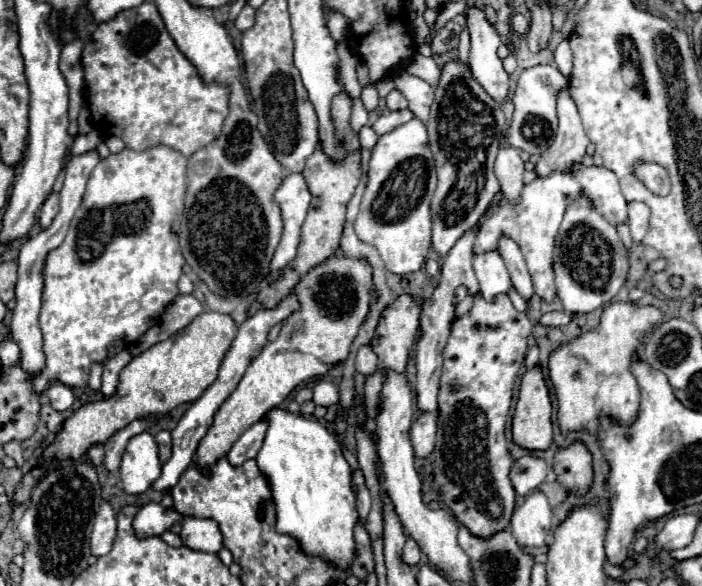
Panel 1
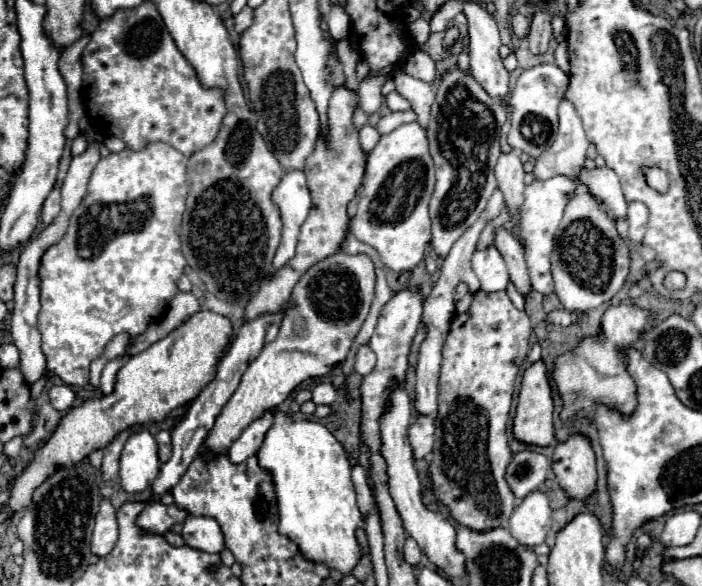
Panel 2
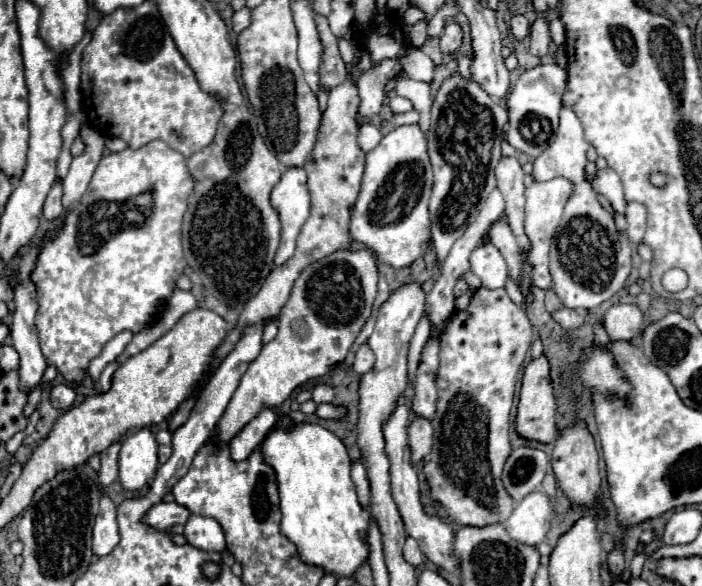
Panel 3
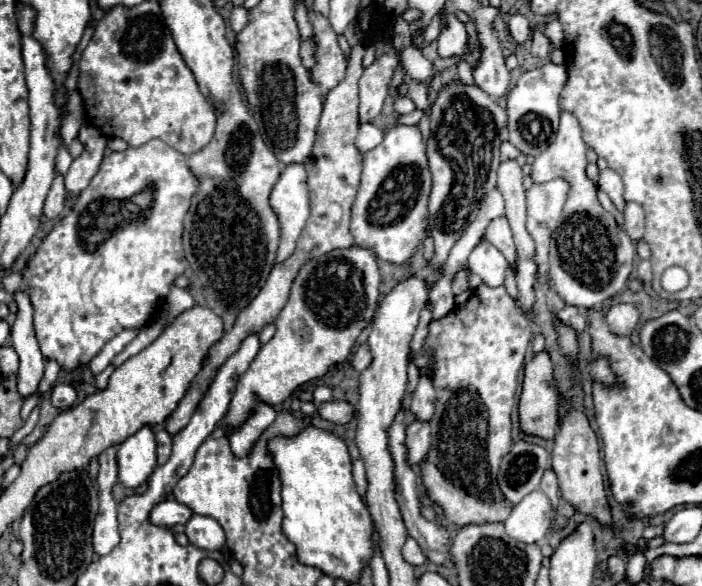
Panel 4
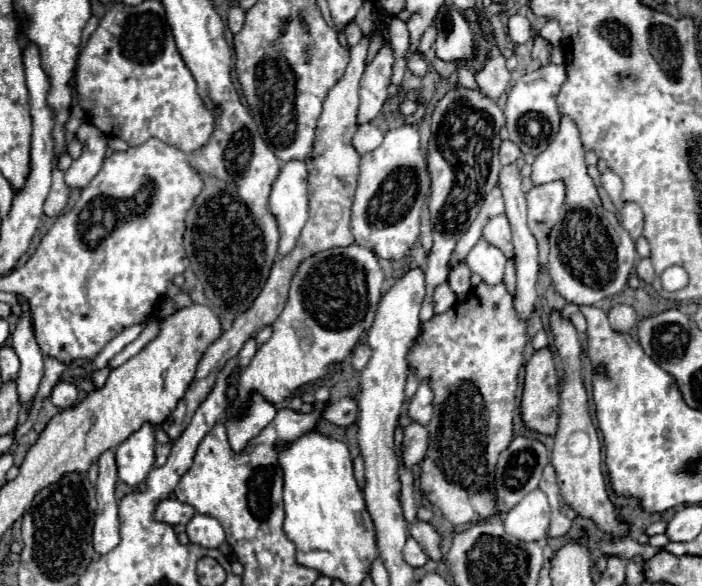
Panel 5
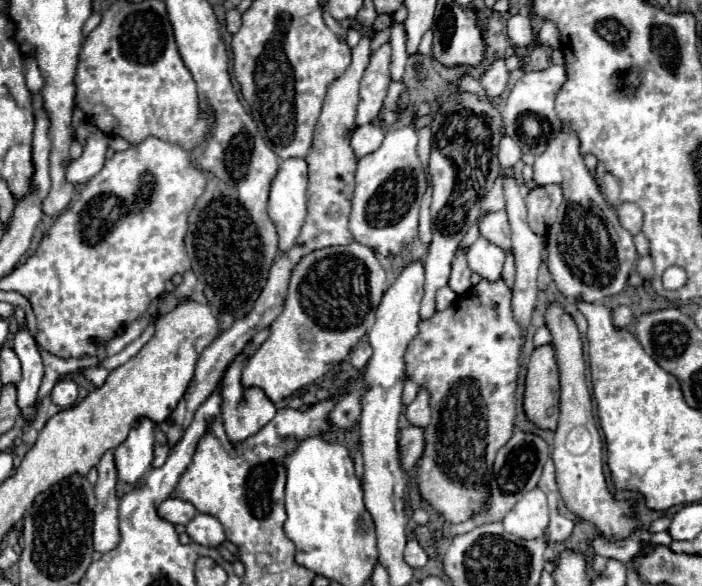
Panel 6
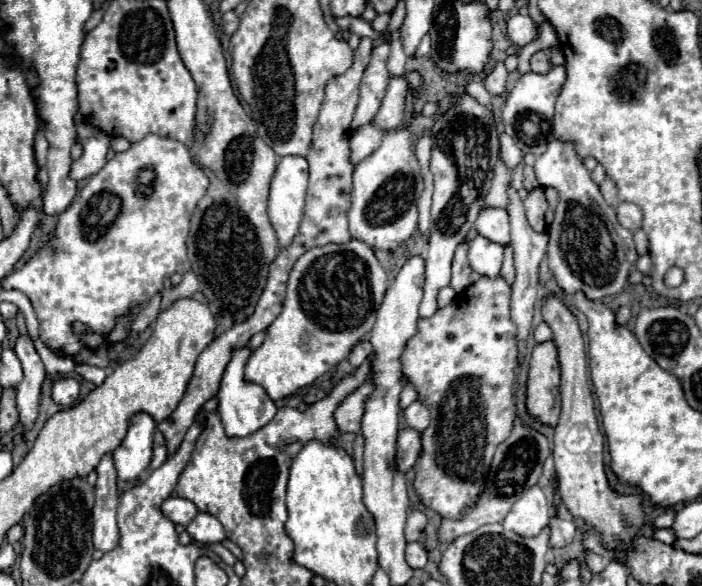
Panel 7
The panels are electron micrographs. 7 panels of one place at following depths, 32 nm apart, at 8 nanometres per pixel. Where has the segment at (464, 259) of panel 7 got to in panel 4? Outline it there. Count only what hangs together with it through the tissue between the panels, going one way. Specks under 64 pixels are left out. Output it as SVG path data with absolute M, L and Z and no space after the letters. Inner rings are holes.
M462 268L460 272L456 272L456 276L452 278L452 290L454 290L454 294L462 294L462 292L466 292L470 288L468 286L468 274L470 274L468 268Z

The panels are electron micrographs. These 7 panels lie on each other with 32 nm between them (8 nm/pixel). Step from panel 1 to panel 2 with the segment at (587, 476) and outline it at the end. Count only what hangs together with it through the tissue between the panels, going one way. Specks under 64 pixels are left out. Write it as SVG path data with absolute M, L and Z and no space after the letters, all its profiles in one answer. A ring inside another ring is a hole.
M570 434L564 442L558 442L552 456L552 470L556 474L556 480L560 488L568 494L572 500L588 500L596 492L598 472L596 472L596 454L592 448L592 442L586 434Z

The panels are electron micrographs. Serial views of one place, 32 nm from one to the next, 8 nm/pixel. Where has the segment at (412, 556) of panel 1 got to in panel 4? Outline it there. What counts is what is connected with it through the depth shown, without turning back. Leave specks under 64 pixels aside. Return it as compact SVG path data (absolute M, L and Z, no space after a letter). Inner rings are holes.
M408 538L408 540L406 540L406 544L404 544L404 548L402 548L402 554L404 554L404 560L406 560L408 564L412 564L412 566L422 566L422 564L426 562L426 556L422 554L422 550L420 550L420 546L416 544L414 538Z

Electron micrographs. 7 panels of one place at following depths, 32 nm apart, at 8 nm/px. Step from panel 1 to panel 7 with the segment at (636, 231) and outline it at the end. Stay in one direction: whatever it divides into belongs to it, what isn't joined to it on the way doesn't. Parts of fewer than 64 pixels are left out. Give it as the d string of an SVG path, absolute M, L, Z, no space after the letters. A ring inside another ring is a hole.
M622 202L618 208L616 208L616 214L618 214L618 220L624 228L628 228L630 232L638 230L642 226L642 212L636 204L630 204L630 202Z

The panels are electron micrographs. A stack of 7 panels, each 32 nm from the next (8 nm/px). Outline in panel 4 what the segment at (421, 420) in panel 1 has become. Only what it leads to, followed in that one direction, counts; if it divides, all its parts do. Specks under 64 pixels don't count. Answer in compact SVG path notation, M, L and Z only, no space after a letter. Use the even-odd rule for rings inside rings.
M414 420L406 428L406 450L408 450L408 464L410 466L424 460L424 456L430 450L430 426L426 422Z

